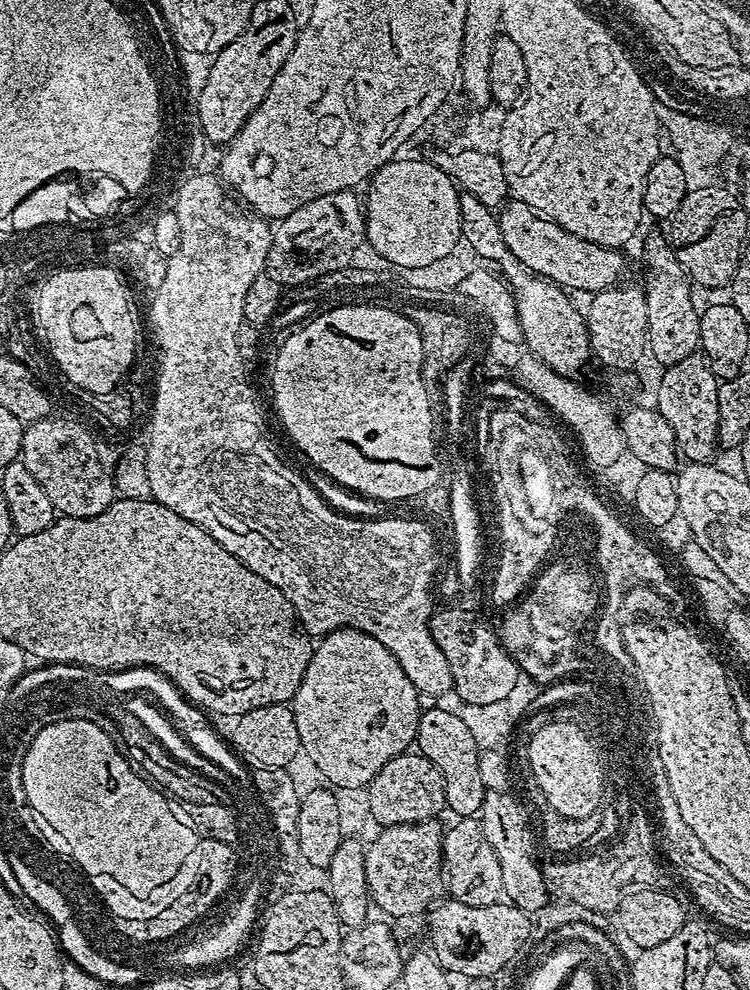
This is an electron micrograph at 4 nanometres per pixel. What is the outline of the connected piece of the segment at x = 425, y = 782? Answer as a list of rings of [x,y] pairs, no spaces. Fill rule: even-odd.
[[[409,750],[401,756],[390,758],[378,774],[366,786],[368,812],[377,820],[377,825],[417,824],[423,820],[439,817],[445,811],[444,783],[442,774],[430,758],[421,756],[419,751]]]

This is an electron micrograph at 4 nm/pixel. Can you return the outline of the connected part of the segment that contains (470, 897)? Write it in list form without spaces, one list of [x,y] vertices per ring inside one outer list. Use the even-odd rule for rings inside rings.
[[[462,816],[451,821],[452,825],[444,828],[444,869],[446,871],[446,888],[451,899],[466,903],[470,907],[484,907],[497,904],[504,896],[502,886],[502,862],[494,854],[494,846],[486,838],[483,823],[476,816]]]

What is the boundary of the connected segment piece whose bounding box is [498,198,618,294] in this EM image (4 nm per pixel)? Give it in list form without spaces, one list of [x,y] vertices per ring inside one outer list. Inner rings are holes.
[[[509,199],[503,205],[502,211],[498,219],[500,229],[504,232],[506,246],[520,264],[537,276],[561,280],[563,285],[569,286],[572,290],[588,292],[587,294],[606,290],[610,282],[614,282],[618,275],[618,253],[614,250],[580,238],[578,234],[570,234],[570,230],[558,226],[558,222],[551,220],[542,210],[534,210],[534,206],[521,200]]]

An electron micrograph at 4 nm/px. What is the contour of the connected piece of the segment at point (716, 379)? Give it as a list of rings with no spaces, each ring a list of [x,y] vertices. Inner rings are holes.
[[[704,346],[694,350],[694,354],[678,356],[669,359],[667,363],[668,365],[658,372],[656,381],[654,404],[659,415],[664,416],[666,422],[670,422],[670,426],[674,426],[674,430],[678,430],[678,434],[682,434],[691,461],[696,463],[697,460],[697,465],[700,466],[719,465],[721,463],[720,455],[726,452],[726,445],[722,438],[722,390],[726,377],[718,370],[718,366],[714,366],[707,347]]]

